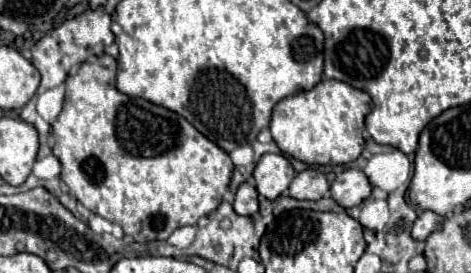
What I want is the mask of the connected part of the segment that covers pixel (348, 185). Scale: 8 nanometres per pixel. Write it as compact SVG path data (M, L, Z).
M345 169L331 183L331 197L341 207L355 207L369 199L373 187L361 169Z

